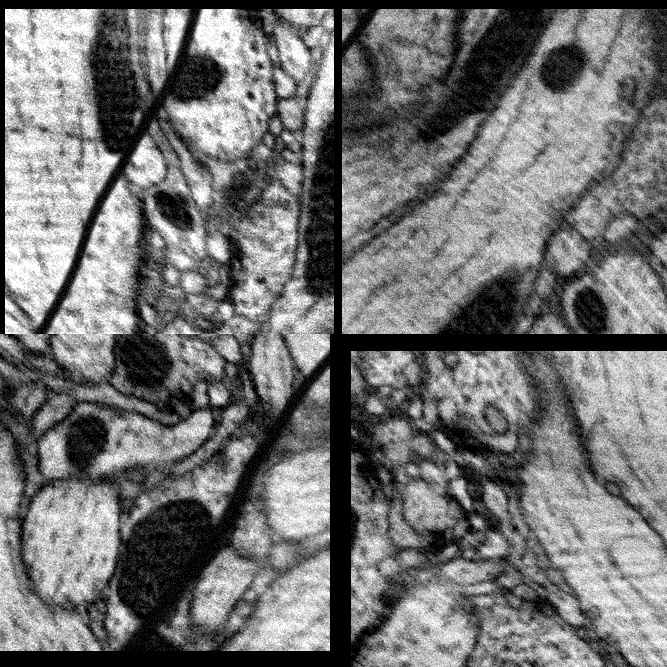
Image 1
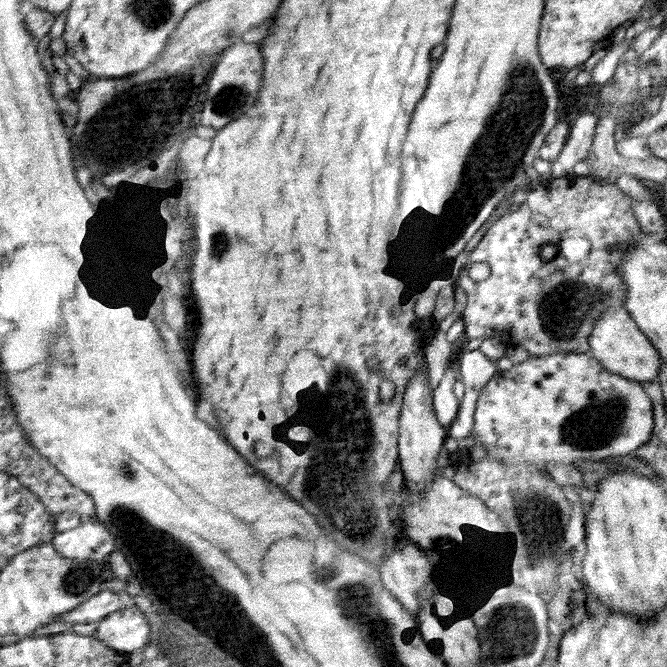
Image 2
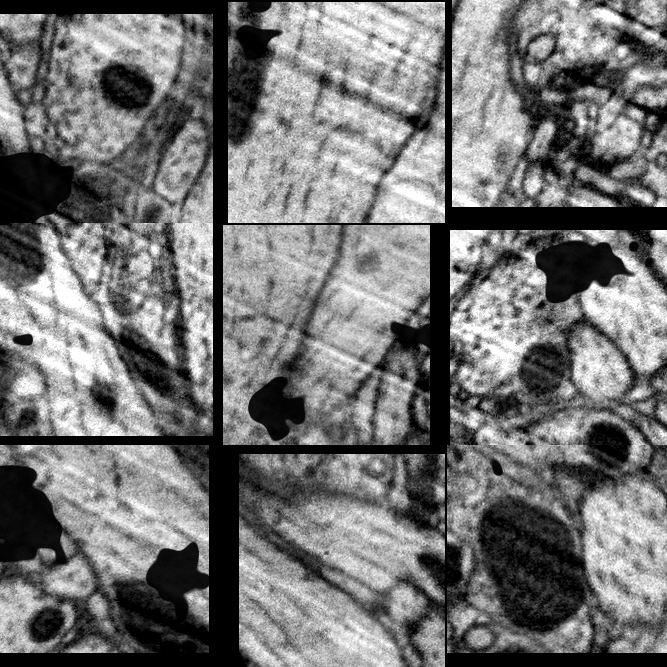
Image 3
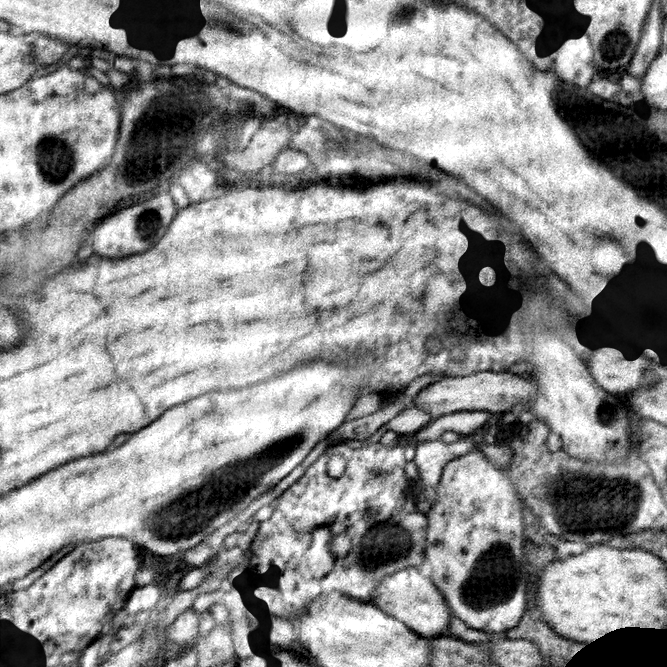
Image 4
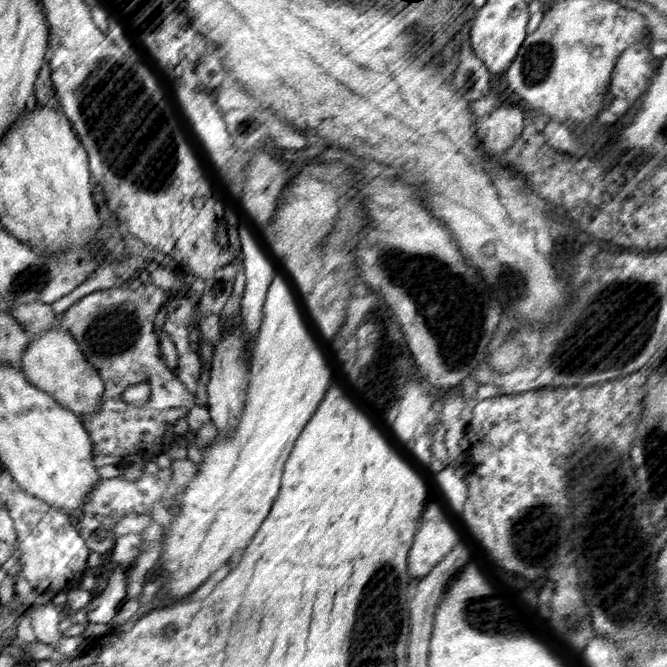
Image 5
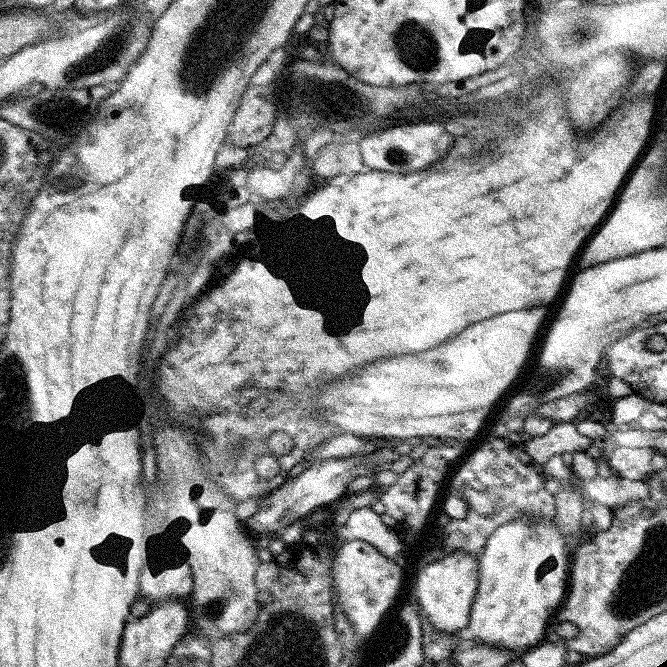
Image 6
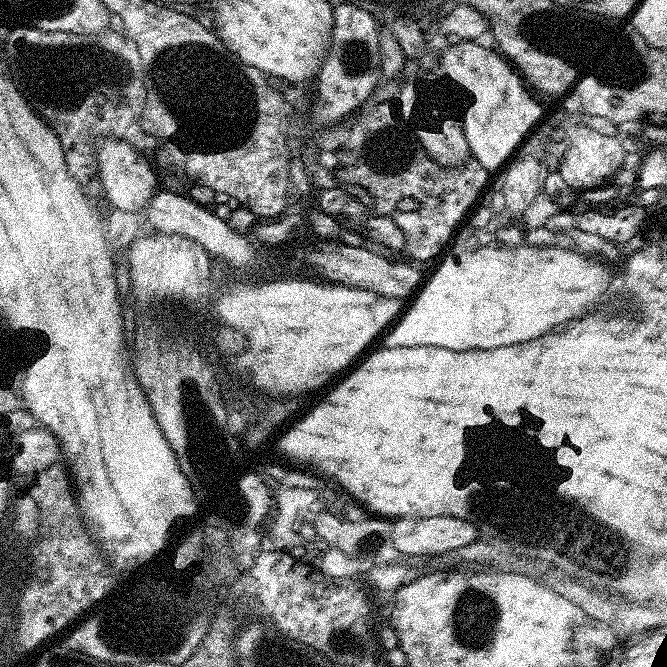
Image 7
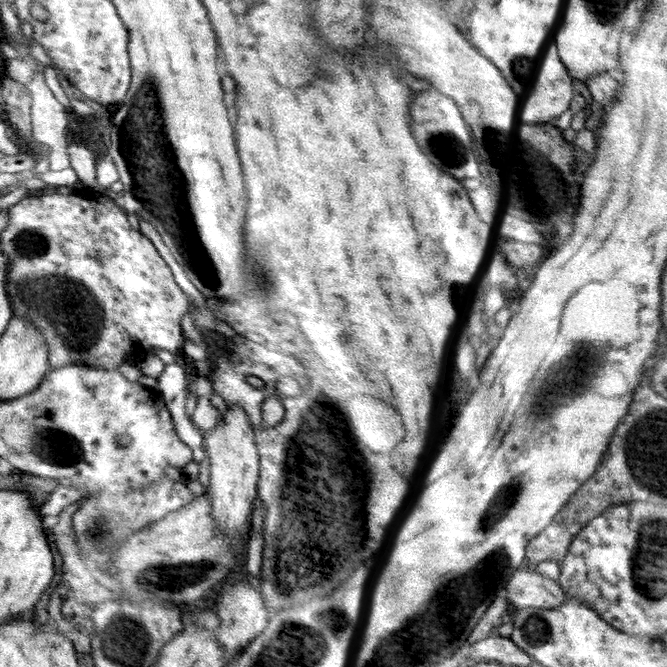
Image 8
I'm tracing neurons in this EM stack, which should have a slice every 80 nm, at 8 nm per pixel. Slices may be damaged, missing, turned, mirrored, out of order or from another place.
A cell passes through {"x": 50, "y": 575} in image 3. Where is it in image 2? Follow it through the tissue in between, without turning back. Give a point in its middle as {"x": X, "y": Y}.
{"x": 92, "y": 541}

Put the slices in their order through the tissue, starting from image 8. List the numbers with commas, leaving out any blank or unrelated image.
8, 2, 4, 6, 3, 1, 7, 5

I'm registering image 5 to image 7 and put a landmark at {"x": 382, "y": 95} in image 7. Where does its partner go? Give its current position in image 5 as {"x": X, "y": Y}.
{"x": 62, "y": 307}

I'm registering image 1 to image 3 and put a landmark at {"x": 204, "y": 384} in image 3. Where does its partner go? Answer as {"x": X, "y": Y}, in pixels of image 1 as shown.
{"x": 438, "y": 60}

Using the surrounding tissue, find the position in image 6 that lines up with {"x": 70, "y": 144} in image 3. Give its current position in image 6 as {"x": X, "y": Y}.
{"x": 334, "y": 35}

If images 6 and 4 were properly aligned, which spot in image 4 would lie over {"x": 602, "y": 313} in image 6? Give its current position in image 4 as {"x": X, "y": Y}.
{"x": 98, "y": 504}

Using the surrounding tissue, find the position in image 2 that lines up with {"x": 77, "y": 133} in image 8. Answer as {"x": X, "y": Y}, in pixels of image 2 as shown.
{"x": 591, "y": 108}

